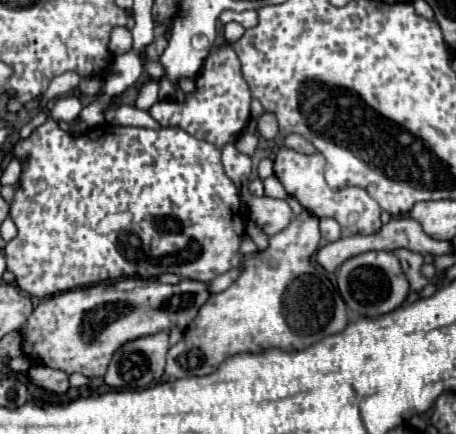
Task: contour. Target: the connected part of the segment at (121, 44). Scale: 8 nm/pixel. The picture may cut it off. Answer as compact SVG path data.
M117 27L111 33L111 43L109 49L113 55L123 55L131 51L131 31L127 27Z

